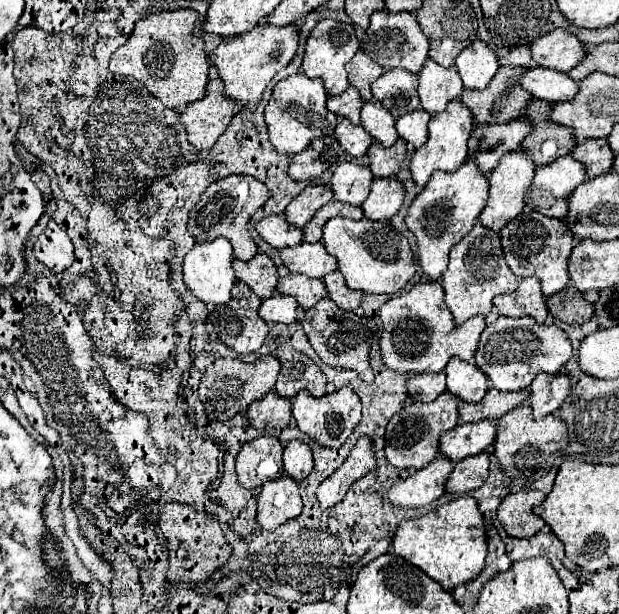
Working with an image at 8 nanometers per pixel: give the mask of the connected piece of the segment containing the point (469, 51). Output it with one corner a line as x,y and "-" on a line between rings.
477,40
457,56
455,66
461,74
465,88
483,90
499,70
499,58
495,50
489,48
489,44

